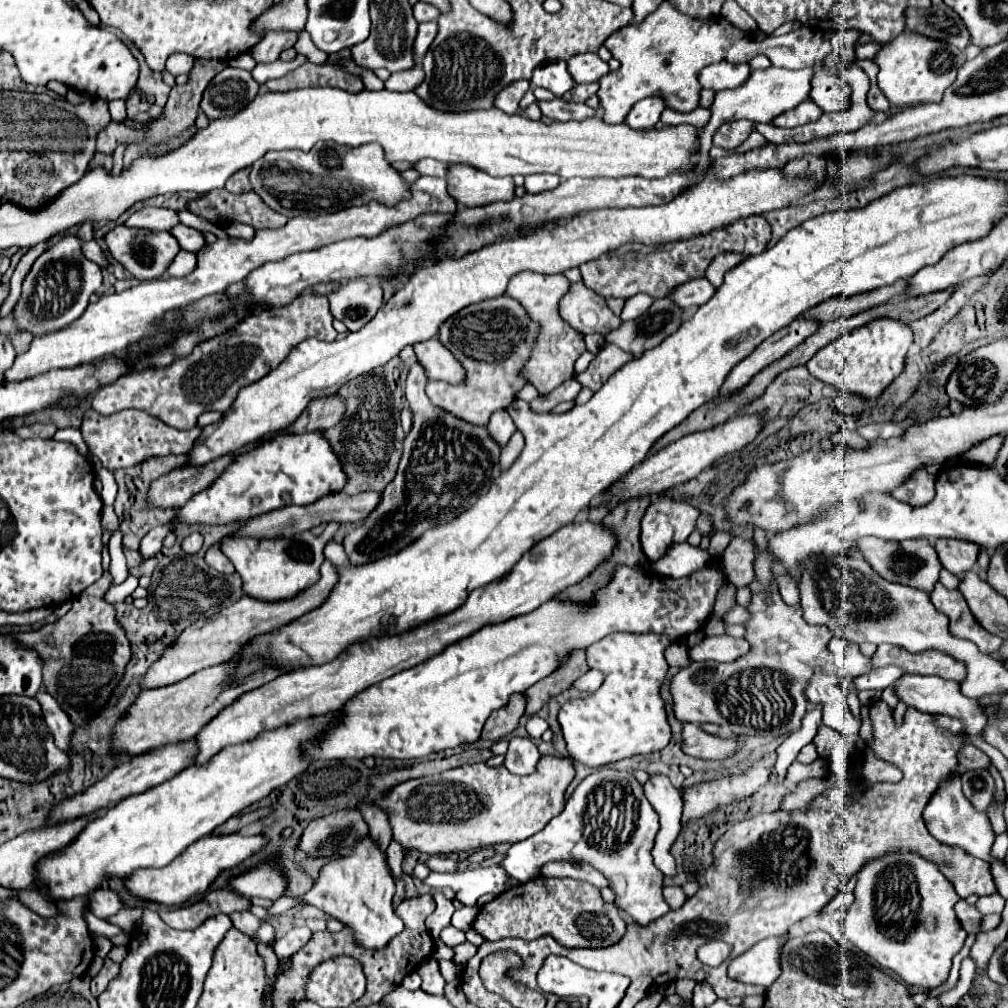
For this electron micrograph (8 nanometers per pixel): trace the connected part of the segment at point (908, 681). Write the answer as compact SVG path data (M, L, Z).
M904 674L900 680L896 680L892 684L896 696L900 702L904 702L910 708L916 708L920 712L928 712L928 714L948 714L954 718L960 718L966 724L966 734L968 740L978 746L980 750L986 748L986 742L980 738L980 730L984 724L984 714L982 708L978 706L978 700L966 698L960 694L960 684L952 682L952 680L942 680L938 676L922 676L922 674Z

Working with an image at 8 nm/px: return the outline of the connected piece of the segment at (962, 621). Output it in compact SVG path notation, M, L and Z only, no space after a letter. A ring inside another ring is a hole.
M938 582L934 586L934 590L930 592L930 600L938 612L942 612L950 618L950 634L952 636L974 642L978 646L978 650L982 650L984 654L992 654L1002 646L1000 636L990 634L976 622L964 596L958 590L948 590Z

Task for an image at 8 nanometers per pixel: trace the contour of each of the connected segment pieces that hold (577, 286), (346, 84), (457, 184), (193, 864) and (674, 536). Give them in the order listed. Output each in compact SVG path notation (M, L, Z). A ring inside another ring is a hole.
M582 282L570 284L570 290L560 300L558 312L562 320L578 328L582 334L606 334L618 328L618 324L622 322L618 316L610 312L606 300L598 296L594 290L586 288Z
M310 62L298 66L296 70L288 72L278 80L270 80L266 84L266 90L286 92L296 88L308 88L308 86L336 86L348 92L364 90L358 76L350 76L348 72L342 72L342 68L338 66L314 66Z
M450 164L448 174L448 194L460 206L486 206L498 200L514 198L512 178L494 178L470 168L466 164Z
M240 832L234 834L210 834L206 840L194 842L174 864L168 864L166 868L138 868L138 872L132 872L130 880L126 880L128 890L134 896L154 900L166 906L172 904L184 904L186 900L200 896L208 890L208 886L224 872L232 870L238 864L242 864L246 858L258 854L266 846L268 838L264 834L254 834L254 836L244 836Z
M672 498L654 500L642 518L640 532L640 544L646 558L656 562L666 556L666 550L672 544L686 542L696 528L696 520L698 510L684 502Z

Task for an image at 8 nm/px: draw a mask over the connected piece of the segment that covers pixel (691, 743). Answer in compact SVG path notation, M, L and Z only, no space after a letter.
M696 724L682 726L682 750L688 756L704 758L704 760L722 760L722 758L734 754L736 748L738 748L738 744L734 740L724 740L724 738L706 734Z

